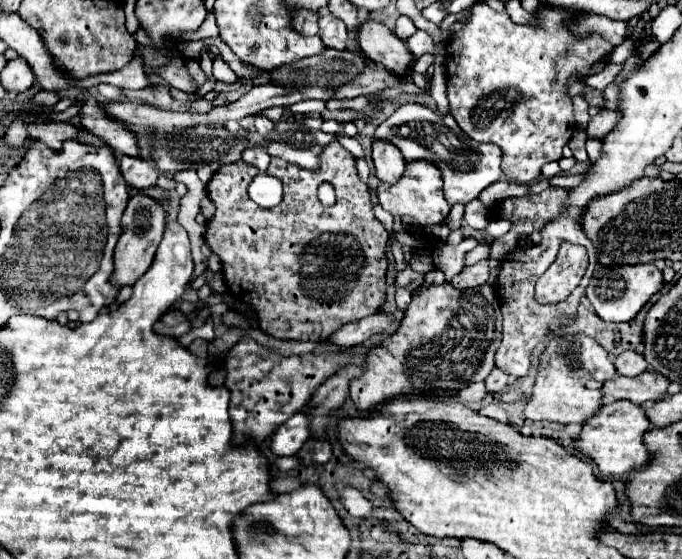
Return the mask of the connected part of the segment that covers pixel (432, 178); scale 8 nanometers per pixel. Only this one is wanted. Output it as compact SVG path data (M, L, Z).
M430 161L406 163L406 171L398 183L394 183L394 185L380 183L378 185L378 201L380 201L382 209L390 211L394 217L408 215L408 217L416 219L422 227L442 223L442 221L446 221L446 217L450 213L450 205L446 203L446 199L442 195L440 169L436 165L430 165Z

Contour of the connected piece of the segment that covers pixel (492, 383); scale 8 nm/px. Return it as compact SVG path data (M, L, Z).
M494 367L492 373L486 377L488 391L502 391L506 385L510 385L510 375L500 367Z

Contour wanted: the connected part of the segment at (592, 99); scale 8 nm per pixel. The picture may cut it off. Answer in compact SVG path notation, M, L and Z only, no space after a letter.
M584 85L584 91L580 95L588 101L590 107L596 107L598 111L604 111L606 109L604 107L604 95L602 95L602 91L598 91L598 89L590 87L590 85Z

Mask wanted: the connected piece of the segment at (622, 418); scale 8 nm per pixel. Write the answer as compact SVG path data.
M614 401L604 405L590 421L584 423L584 429L576 441L576 447L582 455L588 455L596 461L600 475L616 477L628 475L632 469L640 469L650 461L650 451L646 449L642 437L652 427L650 419L646 417L644 409L630 401Z

